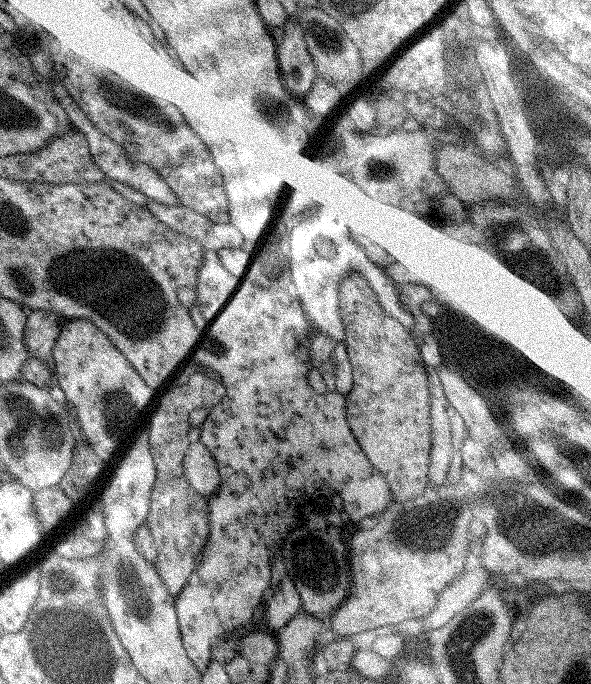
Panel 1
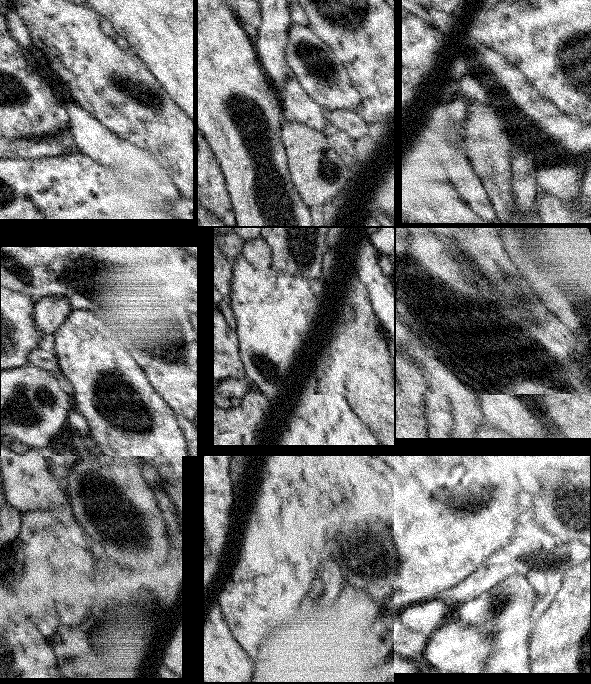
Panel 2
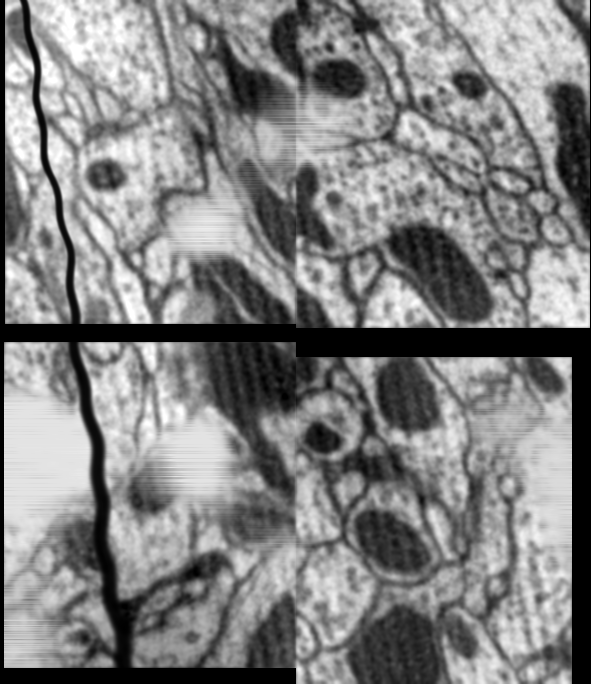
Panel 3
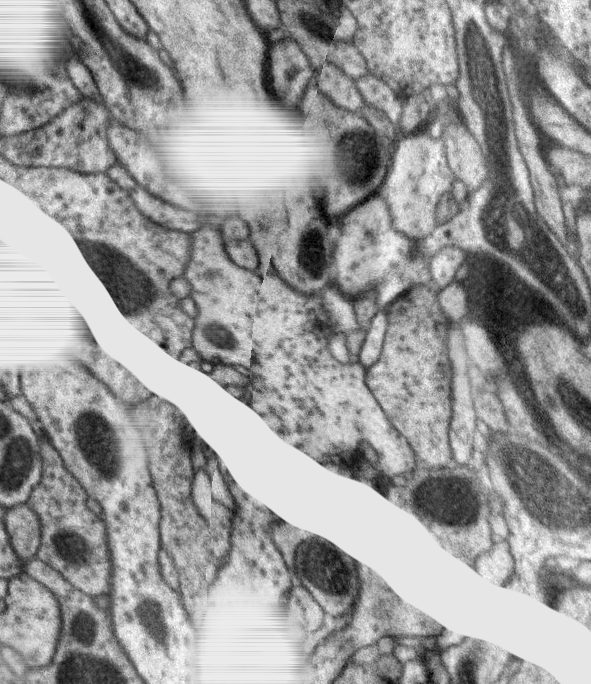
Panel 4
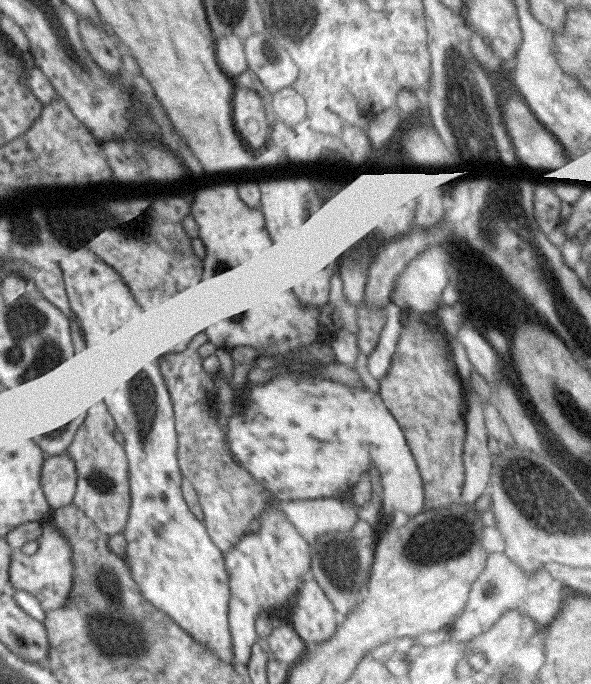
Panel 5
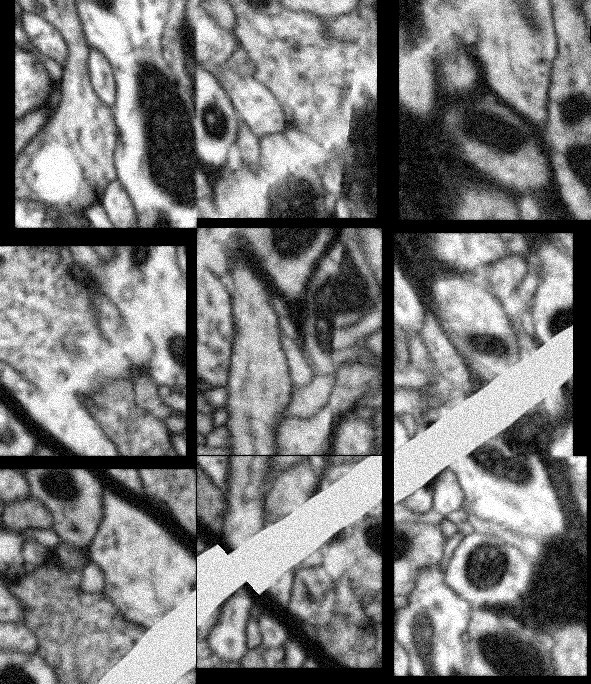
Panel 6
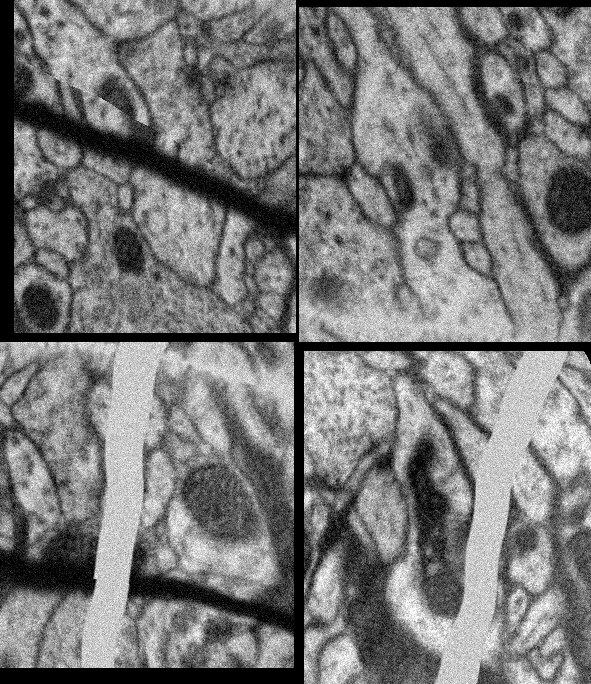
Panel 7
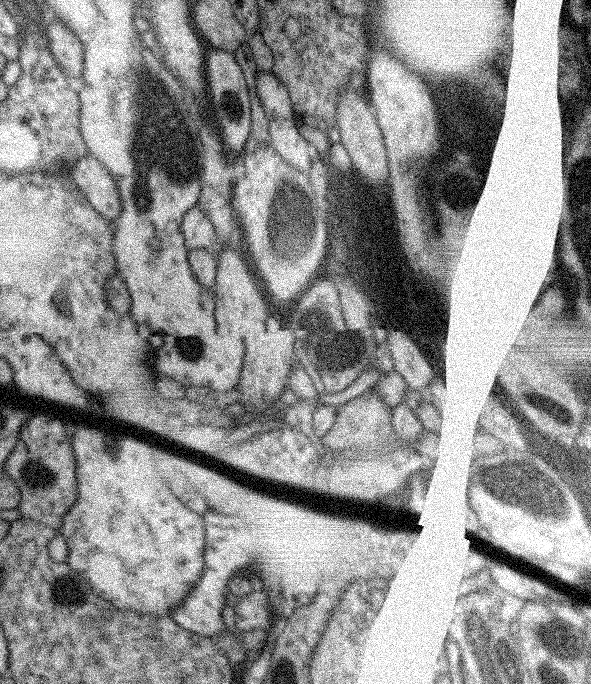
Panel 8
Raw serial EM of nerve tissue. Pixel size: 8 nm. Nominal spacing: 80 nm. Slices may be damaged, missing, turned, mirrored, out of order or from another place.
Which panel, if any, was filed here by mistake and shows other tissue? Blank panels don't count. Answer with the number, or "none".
none

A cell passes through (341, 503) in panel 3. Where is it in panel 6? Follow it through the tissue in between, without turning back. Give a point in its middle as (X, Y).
(31, 514)

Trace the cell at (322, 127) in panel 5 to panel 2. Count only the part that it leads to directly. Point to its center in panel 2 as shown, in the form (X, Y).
(296, 102)

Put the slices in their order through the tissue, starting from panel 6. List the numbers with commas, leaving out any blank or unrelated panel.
6, 8, 7, 5, 4, 1, 2, 3

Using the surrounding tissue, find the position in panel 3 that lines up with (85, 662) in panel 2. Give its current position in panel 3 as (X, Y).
(340, 682)

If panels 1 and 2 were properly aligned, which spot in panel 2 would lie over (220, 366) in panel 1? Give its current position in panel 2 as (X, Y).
(269, 383)

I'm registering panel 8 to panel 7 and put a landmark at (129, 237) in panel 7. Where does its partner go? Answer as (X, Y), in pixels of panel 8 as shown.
(65, 577)

